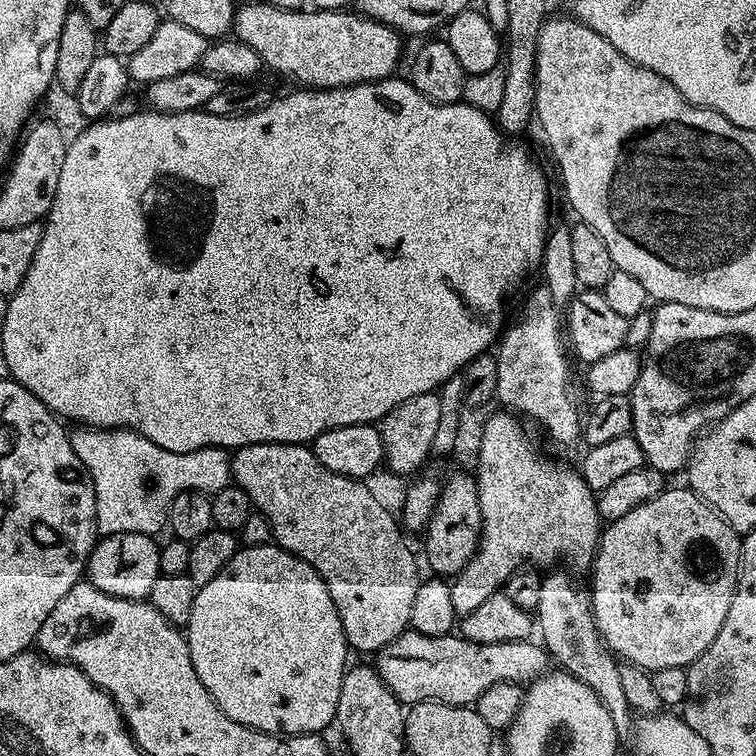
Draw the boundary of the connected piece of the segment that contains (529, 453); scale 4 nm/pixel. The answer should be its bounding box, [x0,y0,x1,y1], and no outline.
[450,410,602,618]

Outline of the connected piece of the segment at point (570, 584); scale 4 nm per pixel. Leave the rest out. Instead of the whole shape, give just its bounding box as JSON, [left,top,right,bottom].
[534,571,634,737]

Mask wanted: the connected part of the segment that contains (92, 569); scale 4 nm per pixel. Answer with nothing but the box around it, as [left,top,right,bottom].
[86,532,160,600]

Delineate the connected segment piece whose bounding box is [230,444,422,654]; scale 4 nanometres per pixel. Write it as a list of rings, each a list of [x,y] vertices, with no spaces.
[[[251,444],[235,449],[230,459],[232,480],[250,494],[253,509],[270,522],[273,541],[314,566],[326,582],[330,598],[334,598],[334,606],[338,606],[338,618],[342,618],[349,649],[375,654],[409,631],[414,596],[422,581],[421,565],[417,553],[415,556],[404,541],[405,533],[397,517],[395,520],[388,513],[387,506],[364,485],[367,483],[363,479],[326,470],[311,447],[302,444]]]

